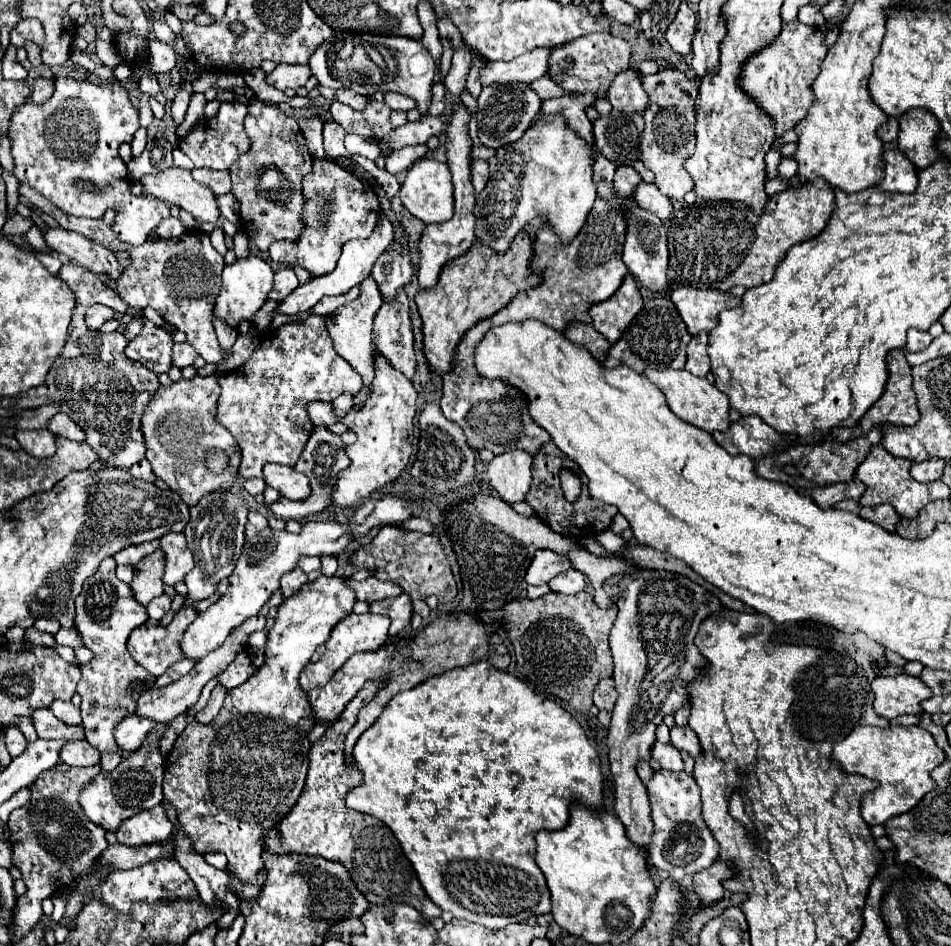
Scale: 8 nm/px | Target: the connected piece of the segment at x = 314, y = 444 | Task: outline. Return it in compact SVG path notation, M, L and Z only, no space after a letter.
M316 426L304 452L298 458L298 464L306 464L306 470L312 470L312 494L300 502L292 502L288 498L280 498L278 502L274 502L270 506L272 514L282 520L290 520L290 518L302 520L302 518L308 518L308 516L314 516L314 514L320 514L322 510L326 510L330 506L334 482L338 480L338 474L350 466L350 458L346 456L346 444L342 442L342 438L338 434L332 434L326 426Z

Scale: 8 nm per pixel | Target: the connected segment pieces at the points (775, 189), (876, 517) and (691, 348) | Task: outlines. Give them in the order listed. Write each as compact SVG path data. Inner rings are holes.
M774 178L774 180L768 180L766 182L766 192L768 192L768 196L772 196L772 194L778 194L778 192L784 192L786 188L788 188L788 180L784 180L784 178Z
M842 500L842 502L838 502L836 508L840 508L840 510L844 510L844 508L848 510L850 508L858 516L862 516L864 520L870 520L870 522L882 526L888 532L894 532L896 530L896 524L902 520L890 504L880 504L880 506L874 506L874 508L862 508L862 506L854 506L852 502Z
M696 334L692 336L692 340L688 342L688 362L686 362L686 370L696 374L696 376L706 376L710 372L710 358L708 358L708 334Z

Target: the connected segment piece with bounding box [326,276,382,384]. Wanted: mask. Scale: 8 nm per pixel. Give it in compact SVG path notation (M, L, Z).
M368 276L364 278L361 293L352 302L340 306L332 316L326 318L326 330L332 338L334 350L350 362L350 366L354 366L354 370L362 376L364 384L372 384L374 380L374 360L372 360L372 322L374 322L374 314L378 312L378 308L382 306L382 296L378 290L378 284Z

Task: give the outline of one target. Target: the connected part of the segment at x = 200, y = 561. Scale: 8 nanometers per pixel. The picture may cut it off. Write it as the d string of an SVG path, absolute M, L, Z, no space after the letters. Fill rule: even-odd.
M222 490L222 494L210 494L202 498L202 502L190 506L190 522L186 524L184 534L196 564L184 578L184 584L188 586L184 606L192 608L192 602L210 598L216 592L218 582L232 574L236 558L240 556L240 550L244 546L246 516L248 516L246 500L240 494L234 494L232 490Z

